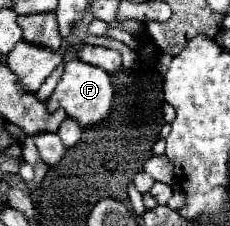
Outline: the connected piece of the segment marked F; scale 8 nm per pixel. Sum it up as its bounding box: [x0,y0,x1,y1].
[47,58,113,128]

